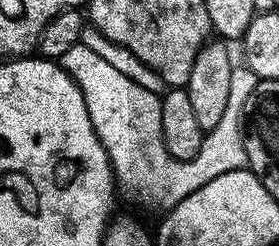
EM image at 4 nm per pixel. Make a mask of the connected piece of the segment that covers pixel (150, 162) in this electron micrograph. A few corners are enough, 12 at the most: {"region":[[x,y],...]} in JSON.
{"region":[[80,41],[73,77],[115,181],[170,209],[247,167],[243,106],[231,68],[225,117],[192,159],[161,137],[161,99]]}

